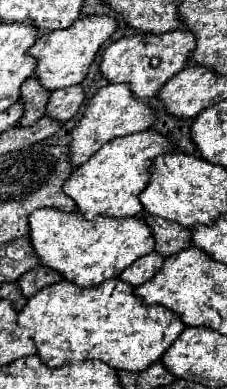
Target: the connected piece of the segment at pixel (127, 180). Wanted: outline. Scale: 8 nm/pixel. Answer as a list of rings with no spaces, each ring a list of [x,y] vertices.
[[[140,131],[126,137],[116,137],[102,145],[84,165],[76,167],[68,181],[62,185],[62,191],[76,201],[78,211],[86,219],[96,215],[112,217],[134,217],[142,213],[142,203],[138,195],[148,185],[148,169],[154,163],[154,157],[174,151],[174,143],[162,137],[156,131]]]

